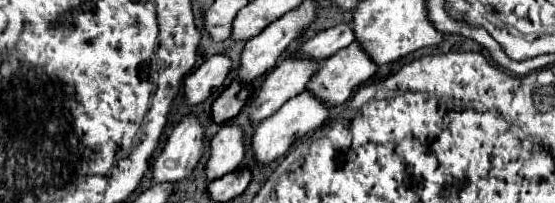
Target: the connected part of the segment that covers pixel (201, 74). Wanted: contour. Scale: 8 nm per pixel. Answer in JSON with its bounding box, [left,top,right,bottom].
[183,54,231,106]

